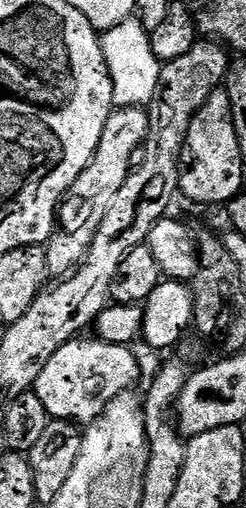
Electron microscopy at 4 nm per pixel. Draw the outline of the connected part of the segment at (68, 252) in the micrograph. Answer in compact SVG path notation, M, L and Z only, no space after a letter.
M120 107L108 116L108 122L102 131L102 139L91 163L82 171L80 178L70 186L68 196L62 202L63 212L72 213L75 209L80 210L73 215L72 221L66 222L65 225L63 222L62 229L68 232L64 241L53 239L48 242L46 252L49 270L56 272L57 269L62 273L60 275L67 274L77 264L78 259L85 256L98 226L97 218L92 218L92 209L97 209L97 214L103 215L115 200L119 189L126 183L129 173L134 169L132 156L136 153L136 157L141 152L148 138L149 126L150 113L144 107Z

